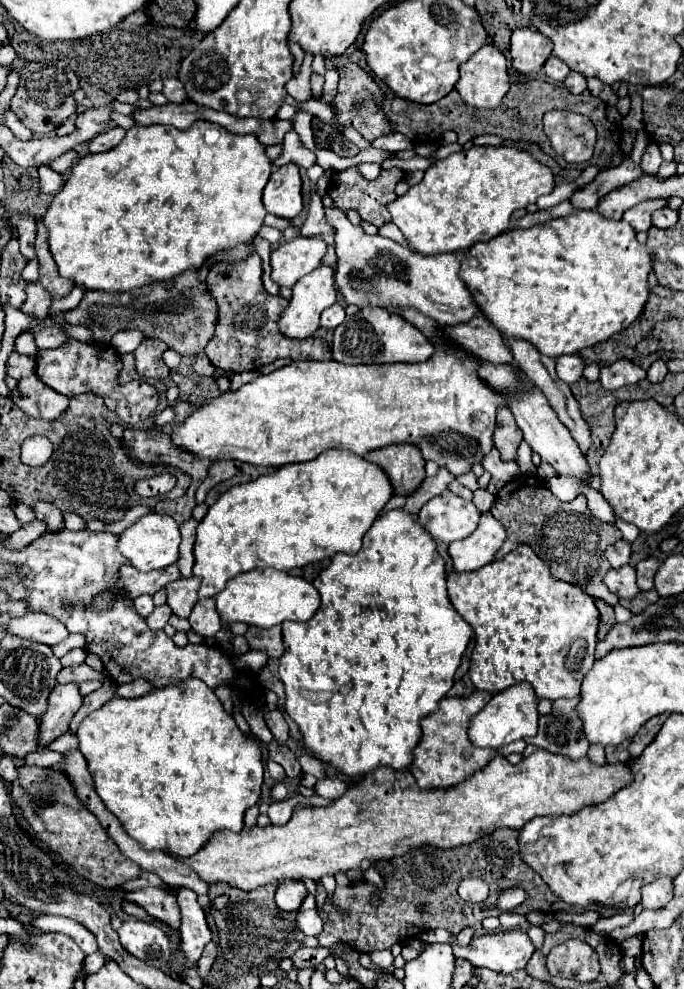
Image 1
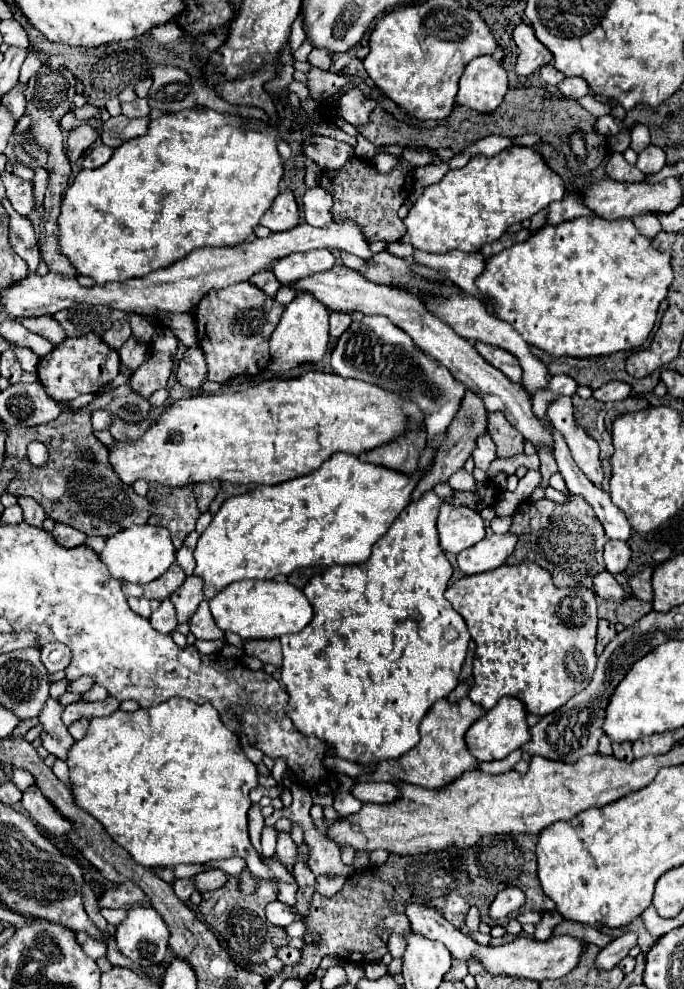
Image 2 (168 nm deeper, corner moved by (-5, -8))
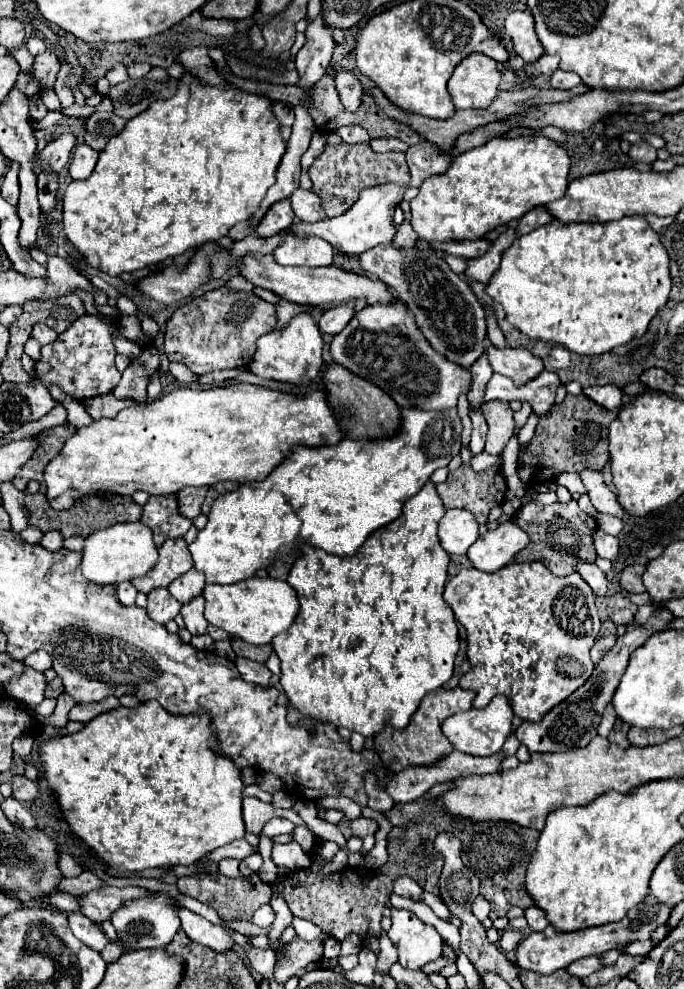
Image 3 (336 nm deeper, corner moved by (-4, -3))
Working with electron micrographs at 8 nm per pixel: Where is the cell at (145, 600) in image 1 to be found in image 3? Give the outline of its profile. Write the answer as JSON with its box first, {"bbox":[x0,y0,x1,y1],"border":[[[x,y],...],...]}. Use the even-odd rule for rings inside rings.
{"bbox":[117,583,137,605],"border":[[[119,583],[117,585],[117,593],[119,593],[119,601],[123,605],[135,605],[137,599],[137,589],[131,583]]]}

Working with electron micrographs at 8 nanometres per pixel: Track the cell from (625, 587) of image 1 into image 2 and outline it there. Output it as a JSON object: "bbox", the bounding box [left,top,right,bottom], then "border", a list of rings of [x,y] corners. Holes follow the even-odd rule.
{"bbox":[594,572,626,600],"border":[[[600,572],[594,576],[594,592],[596,596],[600,596],[602,600],[626,600],[626,594],[622,590],[622,586],[614,580],[614,576],[610,572]]]}

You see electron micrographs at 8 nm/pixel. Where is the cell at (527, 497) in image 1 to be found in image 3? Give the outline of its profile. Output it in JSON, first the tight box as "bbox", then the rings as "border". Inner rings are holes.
{"bbox":[515,501,597,577],"border":[[[569,501],[569,503],[555,503],[551,507],[545,507],[545,523],[535,523],[535,521],[529,521],[529,523],[523,523],[521,525],[527,533],[529,533],[529,545],[519,551],[515,555],[515,561],[535,561],[539,559],[541,563],[547,565],[547,569],[557,575],[557,577],[567,577],[571,573],[575,573],[577,565],[579,563],[595,563],[597,559],[597,553],[595,553],[595,545],[593,545],[593,533],[597,531],[597,525],[595,525],[595,519],[591,515],[587,515],[585,511],[579,509],[577,501]]]}

